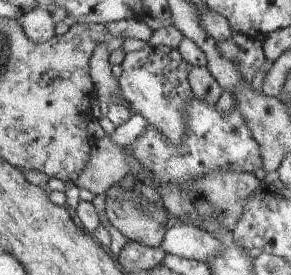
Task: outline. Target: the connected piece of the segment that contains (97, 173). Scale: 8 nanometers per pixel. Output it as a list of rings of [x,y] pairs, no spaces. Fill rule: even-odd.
[[[102,136],[93,144],[91,155],[75,185],[81,189],[86,188],[92,194],[105,193],[115,182],[132,173],[138,180],[150,184],[153,175],[144,171],[135,157],[125,156],[124,149],[113,143],[108,137]]]

